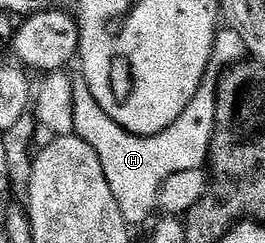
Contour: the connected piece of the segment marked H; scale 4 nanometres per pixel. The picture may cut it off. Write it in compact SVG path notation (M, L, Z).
M225 34L222 42L216 39L208 71L194 98L166 130L153 136L136 136L118 126L118 122L98 106L86 81L73 79L75 135L82 137L98 156L102 174L106 174L106 182L110 182L114 202L118 202L118 210L122 210L122 218L128 225L144 224L148 215L157 211L162 182L166 182L170 174L198 169L207 163L217 116L217 98L212 93L214 72L231 67L244 53L243 42L234 42L230 36L226 40Z

